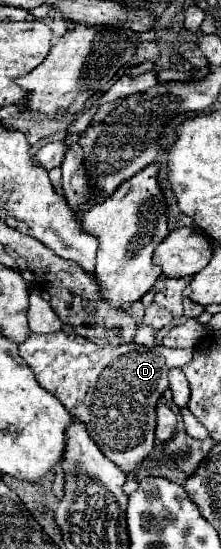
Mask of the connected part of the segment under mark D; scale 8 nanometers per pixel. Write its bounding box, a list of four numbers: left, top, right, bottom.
[19,331,193,475]

